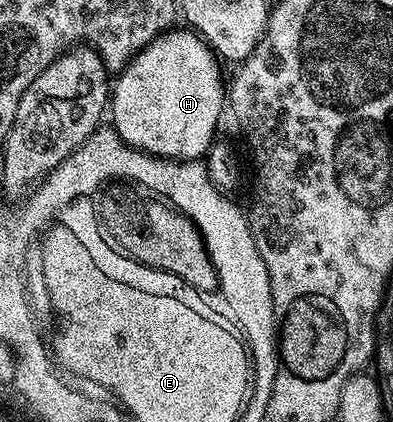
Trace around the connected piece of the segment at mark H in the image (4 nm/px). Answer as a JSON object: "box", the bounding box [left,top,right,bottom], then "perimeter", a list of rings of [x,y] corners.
{"box":[109,28,225,160],"perimeter":[[[178,28],[145,45],[114,77],[109,120],[111,116],[115,132],[139,152],[165,160],[201,160],[216,143],[215,131],[223,112],[225,116],[225,80],[223,84],[220,61],[199,33]]]}

